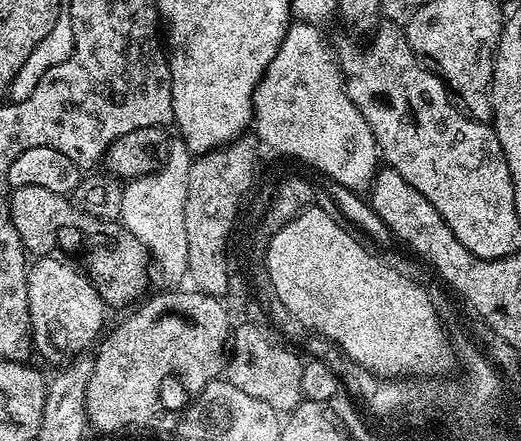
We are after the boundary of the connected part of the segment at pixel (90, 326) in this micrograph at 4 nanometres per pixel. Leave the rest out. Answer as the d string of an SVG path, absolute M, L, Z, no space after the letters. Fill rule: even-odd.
M38 257L34 261L37 263L28 267L25 279L32 349L49 362L65 364L86 353L89 345L94 341L93 346L102 337L107 307L86 271L57 257Z

